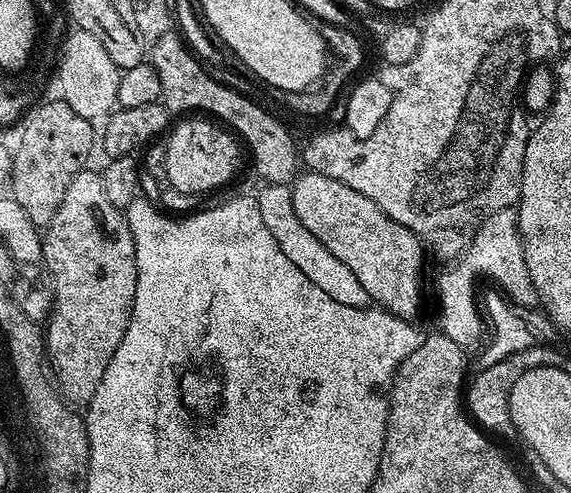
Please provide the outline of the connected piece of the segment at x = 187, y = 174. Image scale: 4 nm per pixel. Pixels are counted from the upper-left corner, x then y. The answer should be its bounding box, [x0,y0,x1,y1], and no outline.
[165,120,240,195]

